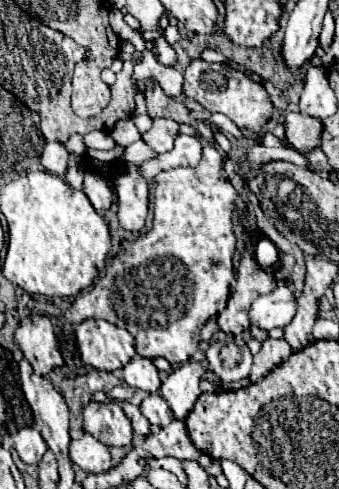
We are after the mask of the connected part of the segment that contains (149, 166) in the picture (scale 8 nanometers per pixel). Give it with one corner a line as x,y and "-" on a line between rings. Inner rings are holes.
178,134
174,140
174,148
166,154
158,154
156,158
150,158
146,162
140,164
140,174
146,180
152,180
160,170
170,170
170,168
178,168
178,166
194,166
198,164
202,154
202,146
200,140
194,136
184,136

